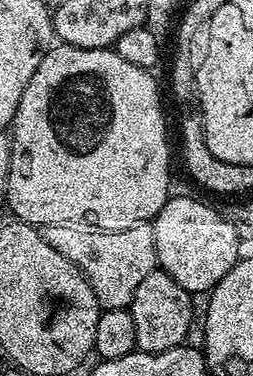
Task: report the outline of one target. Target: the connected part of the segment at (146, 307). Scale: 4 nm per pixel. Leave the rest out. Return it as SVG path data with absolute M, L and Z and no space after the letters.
M156 269L137 285L133 293L133 301L129 308L133 317L133 325L137 329L138 350L145 353L161 353L165 349L184 346L188 342L187 334L191 331L191 318L195 315L195 307L191 304L192 292L181 289L169 273Z

